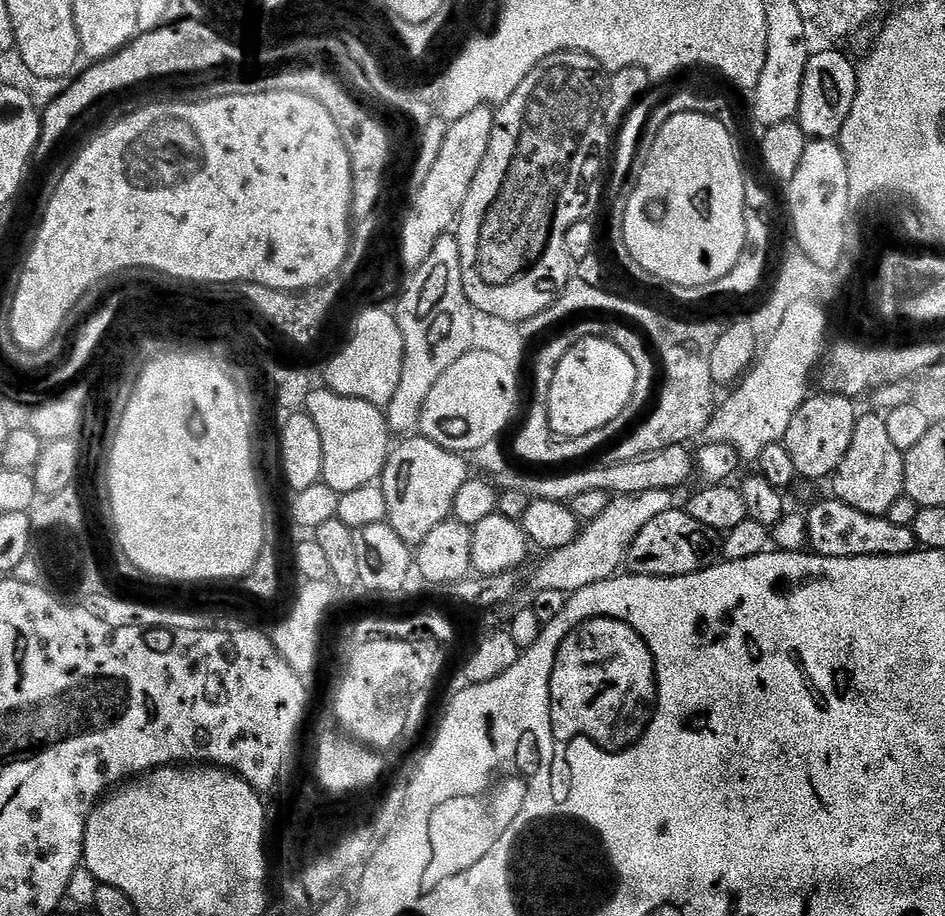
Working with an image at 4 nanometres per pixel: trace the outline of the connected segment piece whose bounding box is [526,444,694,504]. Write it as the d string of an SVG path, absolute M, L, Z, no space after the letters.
M675 444L666 447L665 450L652 452L650 456L632 460L630 463L604 464L602 468L580 470L572 474L554 476L552 478L534 478L528 485L526 491L531 499L558 501L560 503L571 503L571 500L580 494L586 494L593 490L610 496L630 496L650 490L675 491L691 475L694 474L694 458L685 445Z

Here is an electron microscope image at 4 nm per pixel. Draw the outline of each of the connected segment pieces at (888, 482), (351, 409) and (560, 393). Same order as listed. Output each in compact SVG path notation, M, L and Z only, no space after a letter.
M876 412L857 415L850 450L846 450L846 458L842 458L830 477L831 495L846 502L846 506L854 506L854 510L862 510L862 514L887 516L890 506L904 495L905 453L894 446L890 433L886 431L884 416Z
M316 386L311 390L306 411L310 418L314 418L318 434L322 434L323 483L342 493L379 481L388 461L390 431L385 413L377 405L340 396L327 386Z
M588 336L580 340L568 353L556 361L556 372L547 385L548 426L557 437L585 436L594 430L615 425L615 420L633 403L636 394L636 371L634 362L615 339L603 340L600 336Z

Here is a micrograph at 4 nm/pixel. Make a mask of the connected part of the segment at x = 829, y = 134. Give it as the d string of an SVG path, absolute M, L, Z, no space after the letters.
M816 51L809 55L806 62L806 74L802 74L802 98L800 99L798 119L802 130L809 138L836 140L846 118L850 118L850 110L854 106L858 68L840 52Z

